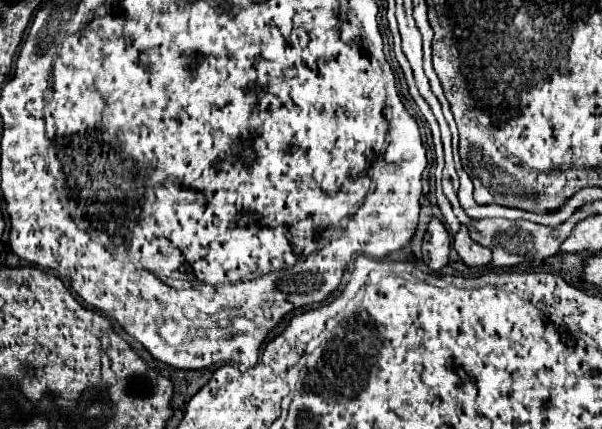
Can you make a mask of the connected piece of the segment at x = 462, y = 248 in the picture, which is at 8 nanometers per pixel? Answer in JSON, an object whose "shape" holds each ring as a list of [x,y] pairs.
{"shape":[[[462,226],[458,230],[458,234],[454,236],[454,250],[462,258],[462,262],[468,264],[468,266],[482,266],[482,264],[488,264],[490,258],[492,258],[490,248],[484,248],[480,244],[476,244],[468,236],[468,228],[466,226]]]}

